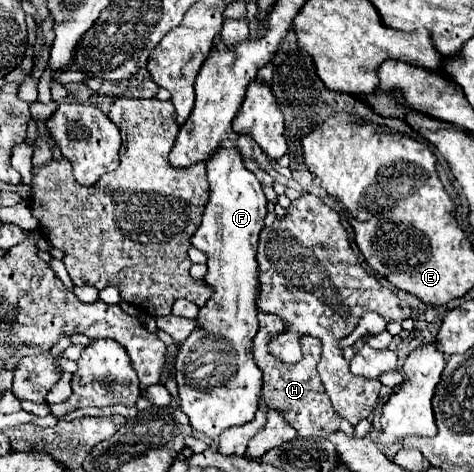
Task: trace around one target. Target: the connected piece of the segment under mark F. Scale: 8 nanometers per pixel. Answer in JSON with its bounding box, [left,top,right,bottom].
[176,147,266,439]

